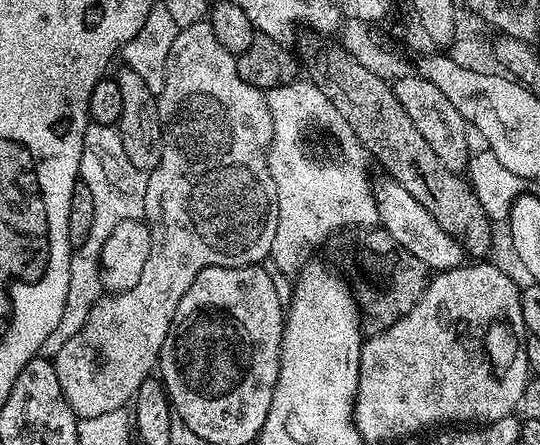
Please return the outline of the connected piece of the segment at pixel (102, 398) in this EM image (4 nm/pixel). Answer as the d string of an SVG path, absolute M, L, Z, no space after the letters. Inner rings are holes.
M207 19L177 31L174 46L170 46L164 89L156 105L164 126L164 145L162 162L146 176L143 219L150 230L150 255L142 266L142 278L130 290L101 295L90 310L90 318L86 318L86 326L54 358L62 394L80 420L127 409L138 386L153 375L174 310L178 310L178 302L182 302L182 294L190 290L194 278L207 268L246 268L267 261L278 227L278 198L267 166L272 124L265 93L241 78L236 57L214 38Z

